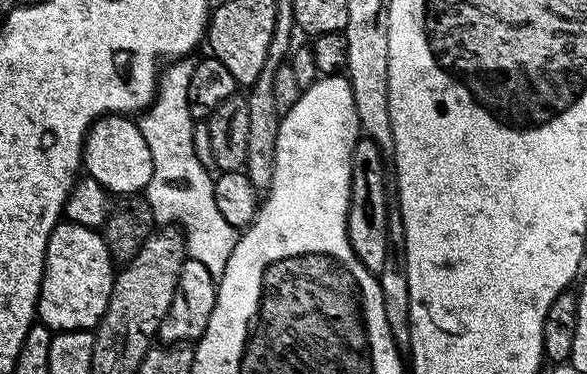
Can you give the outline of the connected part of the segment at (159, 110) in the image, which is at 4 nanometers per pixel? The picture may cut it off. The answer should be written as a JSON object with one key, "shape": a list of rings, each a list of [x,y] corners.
{"shape":[[[186,56],[173,60],[169,66],[160,71],[157,80],[157,93],[153,103],[143,111],[139,125],[143,132],[143,140],[147,140],[147,148],[151,148],[151,180],[144,188],[143,201],[148,204],[153,213],[153,221],[157,224],[172,224],[180,229],[185,236],[185,252],[188,257],[199,260],[207,272],[211,272],[214,280],[220,280],[227,268],[227,260],[231,260],[231,252],[235,252],[235,244],[239,237],[238,227],[227,224],[215,204],[214,175],[199,162],[195,154],[195,144],[192,143],[194,118],[191,108],[187,108],[187,88],[191,84],[191,72],[195,65],[192,57]]]}

